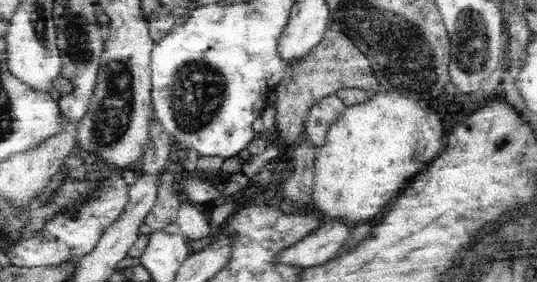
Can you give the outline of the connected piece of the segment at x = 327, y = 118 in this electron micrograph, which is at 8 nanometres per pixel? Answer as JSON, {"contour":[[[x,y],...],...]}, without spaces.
{"contour":[[[338,95],[321,97],[307,112],[305,119],[305,132],[310,139],[311,145],[316,146],[324,144],[325,133],[328,132],[328,126],[332,125],[340,112],[344,112],[346,104]]]}

